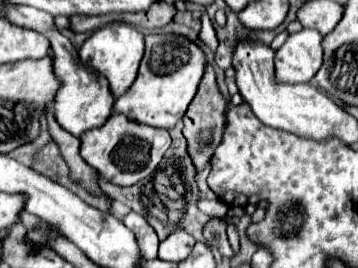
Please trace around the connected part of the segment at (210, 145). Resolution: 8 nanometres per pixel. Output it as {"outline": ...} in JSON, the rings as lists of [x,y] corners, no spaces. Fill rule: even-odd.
{"outline":[[[207,63],[205,75],[203,75],[203,79],[201,79],[201,83],[199,83],[199,89],[197,89],[197,95],[195,95],[195,99],[191,101],[191,105],[189,105],[189,109],[187,109],[185,117],[183,117],[183,123],[185,123],[183,135],[185,135],[187,143],[189,143],[189,153],[191,153],[191,157],[193,157],[193,163],[195,163],[195,167],[197,167],[197,171],[201,171],[201,169],[207,165],[207,161],[209,161],[211,155],[213,155],[213,151],[215,151],[217,145],[221,143],[223,127],[225,127],[225,115],[223,115],[223,113],[225,113],[225,107],[227,107],[227,103],[225,103],[223,95],[221,95],[219,89],[217,89],[217,83],[215,83],[215,71],[213,71],[213,67]]]}

